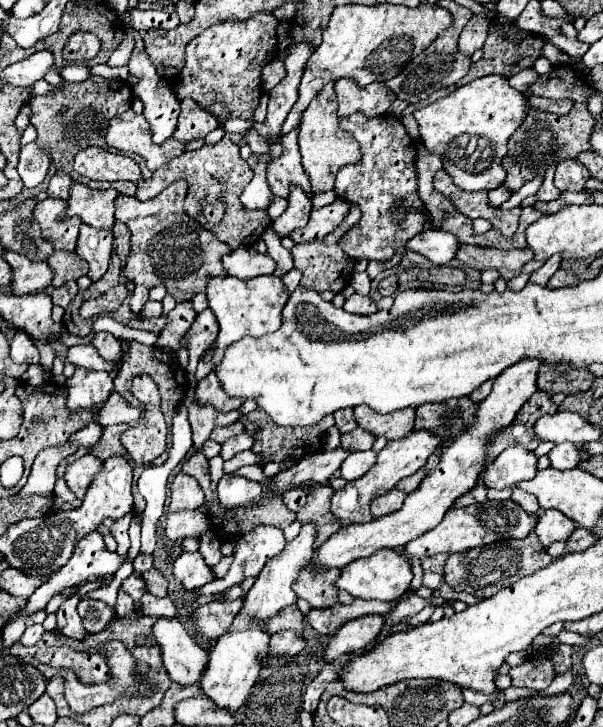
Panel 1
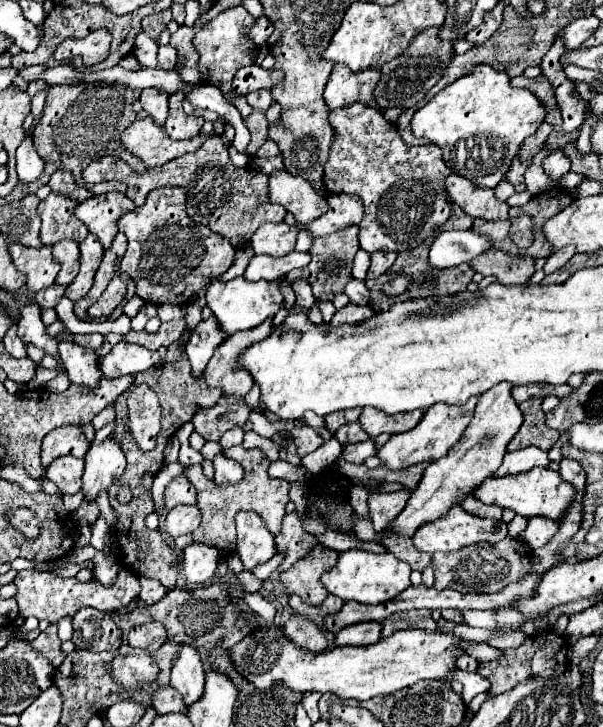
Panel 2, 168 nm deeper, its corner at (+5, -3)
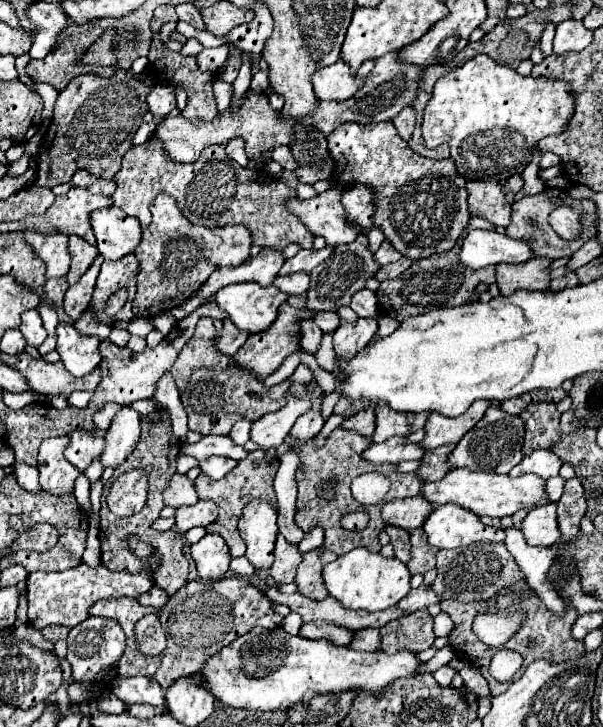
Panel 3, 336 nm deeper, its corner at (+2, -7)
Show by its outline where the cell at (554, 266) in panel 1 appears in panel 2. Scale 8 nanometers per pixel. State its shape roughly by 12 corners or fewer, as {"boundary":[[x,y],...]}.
{"boundary":[[572,245],[558,249],[548,257],[544,273],[562,269],[574,255]]}

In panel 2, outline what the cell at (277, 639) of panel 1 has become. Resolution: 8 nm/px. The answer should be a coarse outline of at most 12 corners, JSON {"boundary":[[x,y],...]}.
{"boundary":[[294,617],[284,635],[300,649],[320,653],[328,639],[310,619]]}

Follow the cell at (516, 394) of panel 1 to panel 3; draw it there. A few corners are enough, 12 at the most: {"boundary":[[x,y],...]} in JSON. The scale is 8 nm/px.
{"boundary":[[491,405],[449,455],[455,467],[509,473],[523,421]]}

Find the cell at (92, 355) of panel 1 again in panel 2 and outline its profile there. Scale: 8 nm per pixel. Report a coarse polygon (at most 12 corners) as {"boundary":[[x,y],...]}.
{"boundary":[[126,341],[100,369],[108,379],[146,371],[160,363],[158,351]]}

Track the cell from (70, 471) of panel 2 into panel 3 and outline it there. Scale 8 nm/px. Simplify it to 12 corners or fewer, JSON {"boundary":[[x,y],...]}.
{"boundary":[[69,437],[39,447],[39,485],[51,495],[73,493],[79,469],[63,455]]}

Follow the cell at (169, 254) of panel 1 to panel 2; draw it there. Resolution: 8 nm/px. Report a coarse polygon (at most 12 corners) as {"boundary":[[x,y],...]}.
{"boundary":[[182,187],[124,213],[120,271],[152,305],[188,305],[234,263]]}

